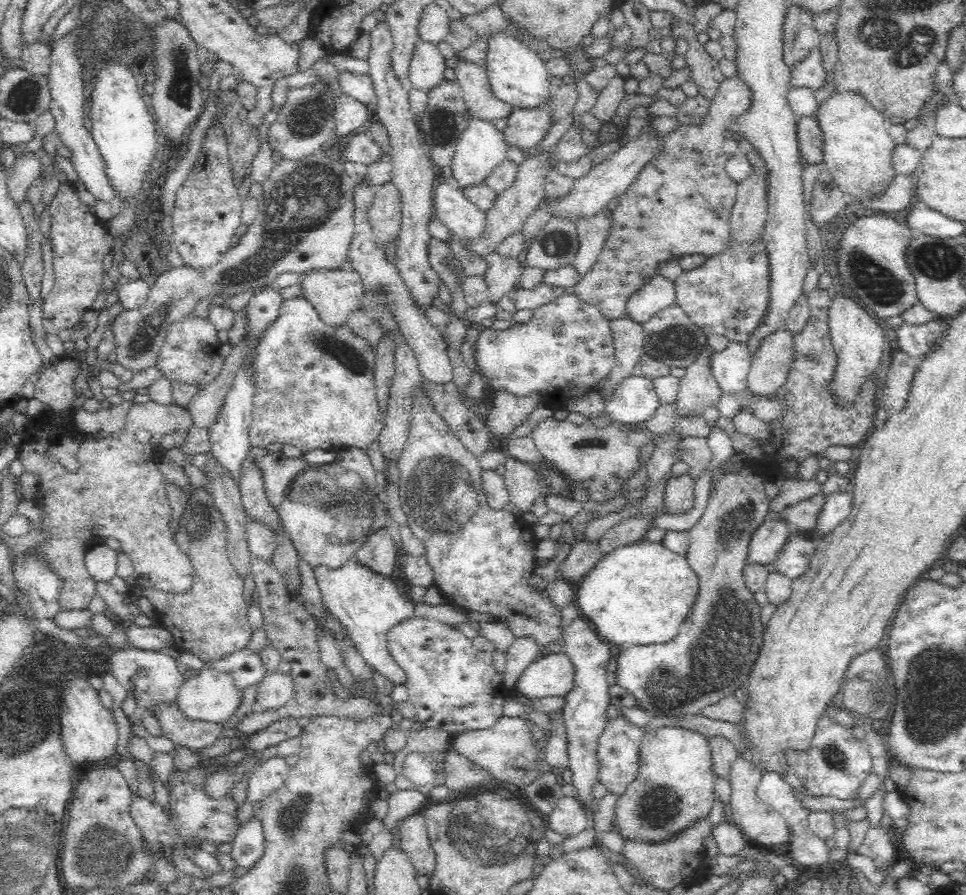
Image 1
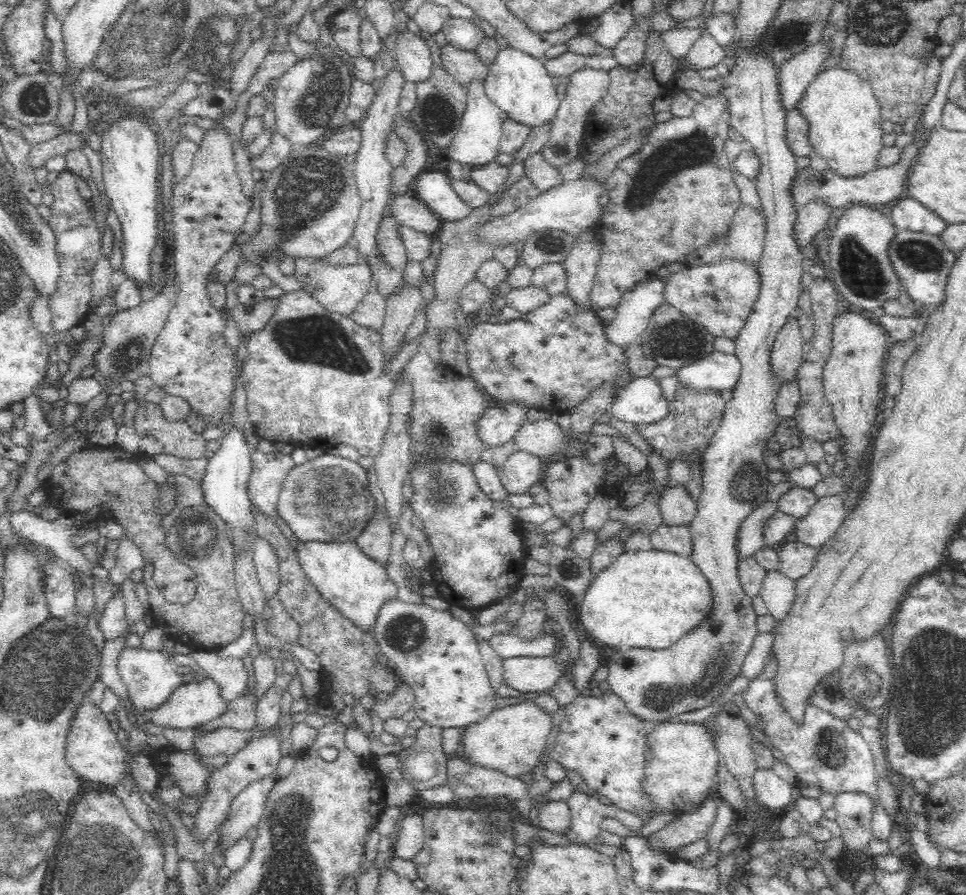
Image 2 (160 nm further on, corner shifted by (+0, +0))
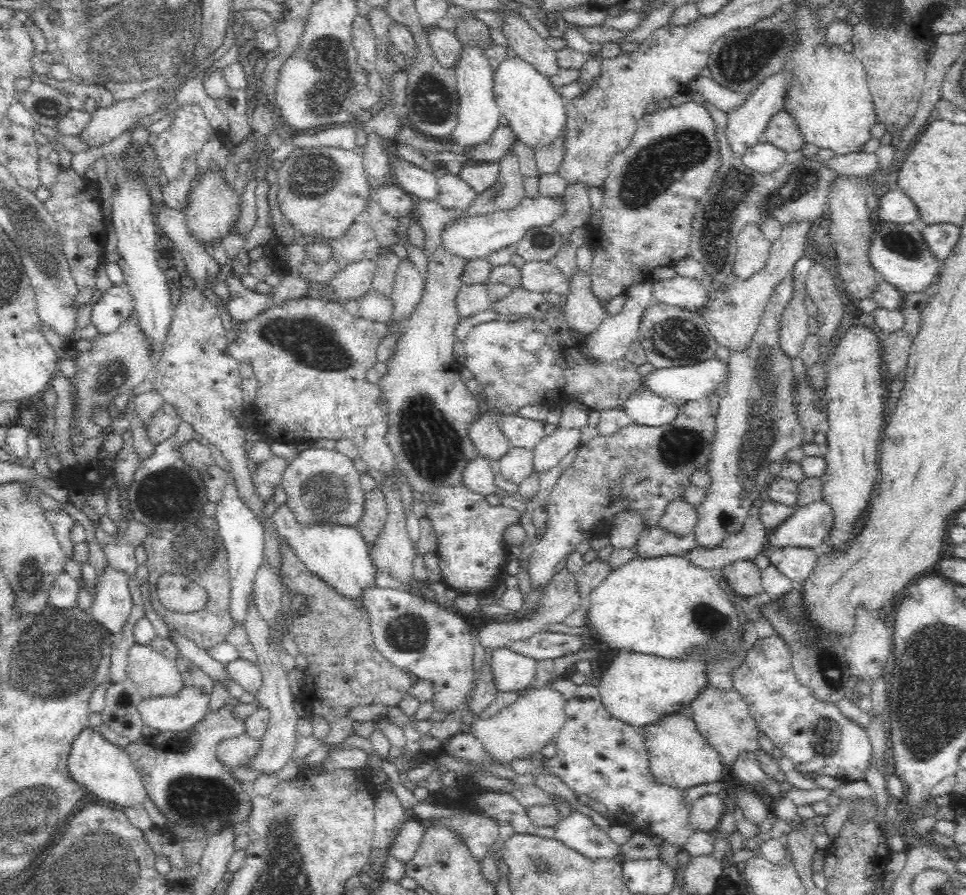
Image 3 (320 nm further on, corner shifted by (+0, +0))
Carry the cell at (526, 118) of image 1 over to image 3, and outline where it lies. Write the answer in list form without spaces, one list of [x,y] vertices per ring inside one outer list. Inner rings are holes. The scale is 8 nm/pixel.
[[[498,126],[492,134],[492,138],[486,144],[480,144],[476,148],[464,150],[462,153],[476,161],[499,161],[508,151],[512,149],[512,144],[518,142],[518,135],[514,134],[512,127]]]

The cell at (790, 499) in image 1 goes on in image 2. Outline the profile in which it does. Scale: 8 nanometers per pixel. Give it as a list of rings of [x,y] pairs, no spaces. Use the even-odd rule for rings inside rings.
[[[766,500],[756,510],[752,510],[750,516],[742,522],[737,543],[739,555],[742,558],[753,557],[756,552],[764,548],[763,526],[778,511],[778,501]]]

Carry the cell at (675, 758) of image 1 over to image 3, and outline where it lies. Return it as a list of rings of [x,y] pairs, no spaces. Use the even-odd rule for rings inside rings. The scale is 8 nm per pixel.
[[[683,713],[668,716],[640,730],[645,738],[649,769],[655,784],[688,790],[725,778],[726,769],[714,747],[700,734],[694,719]]]

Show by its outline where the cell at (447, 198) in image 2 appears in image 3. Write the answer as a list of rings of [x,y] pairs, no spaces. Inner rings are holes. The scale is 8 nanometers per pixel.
[[[395,157],[394,173],[396,173],[396,184],[417,199],[436,202],[442,196],[436,172]]]

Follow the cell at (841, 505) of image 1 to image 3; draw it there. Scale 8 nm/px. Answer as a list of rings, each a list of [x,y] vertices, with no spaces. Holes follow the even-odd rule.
[[[820,499],[795,509],[776,530],[768,533],[771,549],[809,547],[821,551],[827,547],[834,529],[834,507]]]

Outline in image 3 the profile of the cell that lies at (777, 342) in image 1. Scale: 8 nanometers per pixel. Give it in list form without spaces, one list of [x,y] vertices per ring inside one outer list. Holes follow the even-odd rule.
[[[796,283],[793,298],[790,298],[790,304],[786,306],[781,320],[779,346],[790,361],[800,356],[805,336],[809,333],[804,294],[806,289]]]

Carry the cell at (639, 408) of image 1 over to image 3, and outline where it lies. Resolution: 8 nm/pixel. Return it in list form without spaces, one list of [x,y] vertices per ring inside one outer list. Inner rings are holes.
[[[640,385],[624,402],[624,411],[640,426],[664,426],[678,416],[674,406],[648,385]]]

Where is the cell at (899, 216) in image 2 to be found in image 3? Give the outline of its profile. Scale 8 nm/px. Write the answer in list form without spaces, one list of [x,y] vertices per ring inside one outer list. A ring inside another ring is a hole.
[[[900,188],[892,189],[879,199],[878,215],[880,220],[892,224],[912,224],[921,218],[920,212],[909,196]]]

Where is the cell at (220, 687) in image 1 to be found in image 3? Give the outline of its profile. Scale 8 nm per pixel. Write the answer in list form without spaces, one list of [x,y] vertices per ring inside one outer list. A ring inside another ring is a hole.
[[[184,686],[174,696],[143,699],[138,706],[143,724],[160,732],[187,732],[210,713],[211,692]]]

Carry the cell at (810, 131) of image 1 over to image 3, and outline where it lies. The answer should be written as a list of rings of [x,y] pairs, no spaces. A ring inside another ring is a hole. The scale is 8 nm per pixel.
[[[786,110],[780,111],[770,118],[761,139],[764,142],[772,143],[785,153],[799,152],[805,143],[798,122]]]

